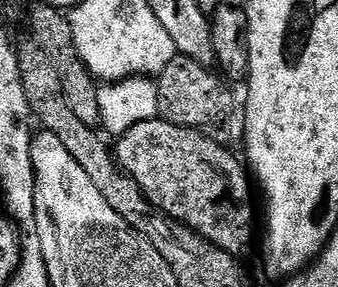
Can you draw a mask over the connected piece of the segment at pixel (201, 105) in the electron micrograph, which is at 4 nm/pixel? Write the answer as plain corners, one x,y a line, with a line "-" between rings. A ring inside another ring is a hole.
178,54
163,69
156,85
159,90
160,119
184,128
204,130
226,146
233,146
236,140
238,143
244,137
245,113
242,101
239,96
237,100
236,94
228,88
230,85
216,71
193,61
191,57

